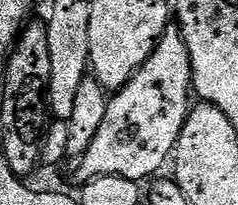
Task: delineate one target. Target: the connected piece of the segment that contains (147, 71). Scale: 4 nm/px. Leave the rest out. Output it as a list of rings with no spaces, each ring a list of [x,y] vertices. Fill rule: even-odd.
[[[175,24],[166,26],[153,49],[153,55],[135,71],[133,79],[116,91],[106,104],[106,116],[95,138],[77,166],[78,183],[84,184],[99,176],[123,176],[141,184],[152,174],[160,175],[172,159],[183,124],[191,109],[191,56],[183,44],[181,30]]]

